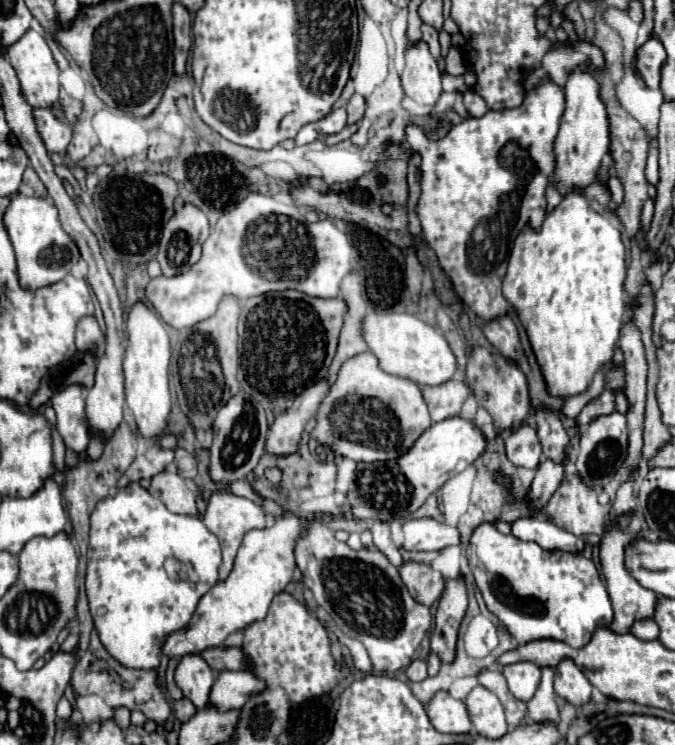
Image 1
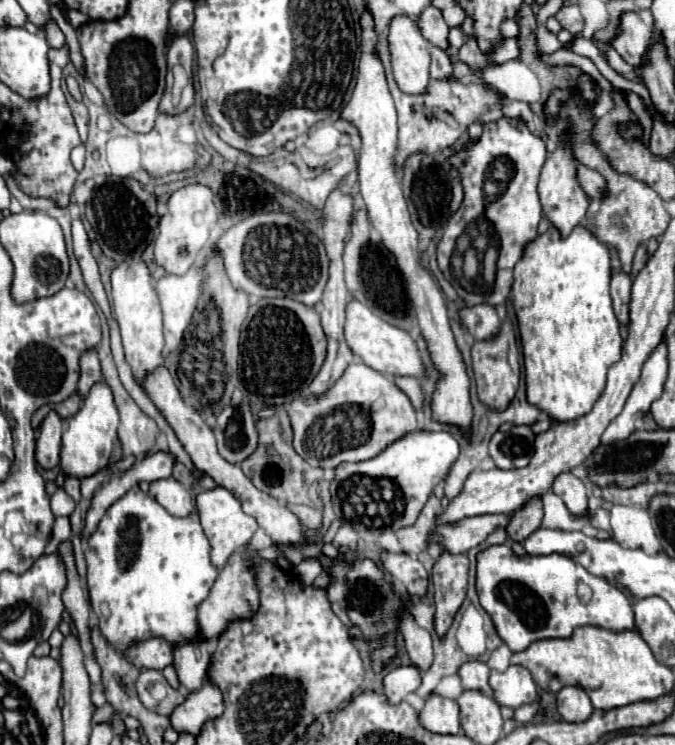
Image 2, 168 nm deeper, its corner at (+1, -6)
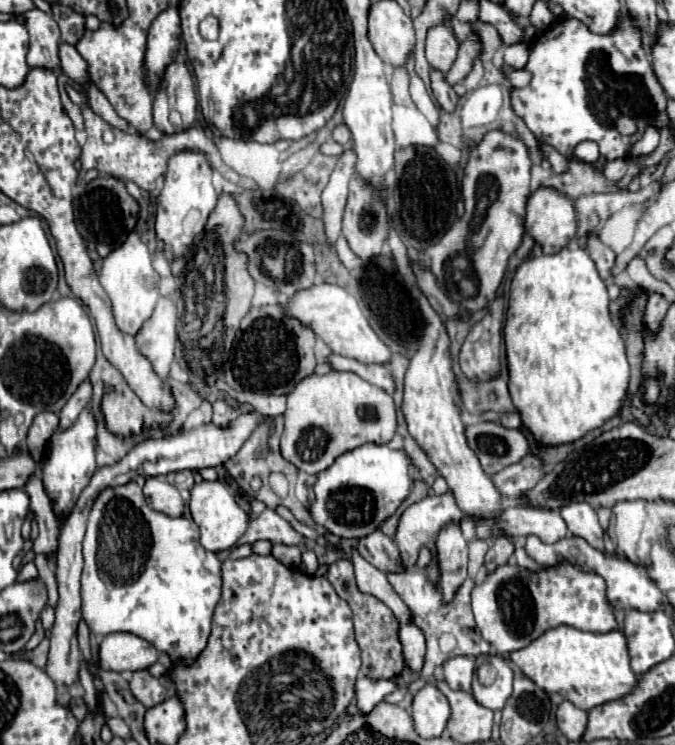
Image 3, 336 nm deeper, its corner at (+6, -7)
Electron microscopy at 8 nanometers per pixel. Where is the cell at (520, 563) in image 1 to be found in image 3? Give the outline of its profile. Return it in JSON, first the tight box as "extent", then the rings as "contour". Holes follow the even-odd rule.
{"extent":[472,559,616,653],"contour":[[[558,559],[556,565],[540,571],[520,569],[518,565],[500,565],[496,571],[474,587],[472,609],[476,625],[482,637],[498,649],[498,653],[510,653],[530,645],[544,631],[570,625],[582,631],[606,633],[616,629],[614,607],[606,597],[606,581],[590,571],[582,571],[566,559]]]}

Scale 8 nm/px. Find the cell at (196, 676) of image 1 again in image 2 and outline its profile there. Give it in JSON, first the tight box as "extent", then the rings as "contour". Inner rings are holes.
{"extent":[85,486,219,690],"contour":[[[135,486],[125,496],[115,500],[115,504],[111,504],[87,544],[89,546],[85,550],[85,561],[89,600],[91,608],[99,618],[101,634],[107,638],[107,642],[115,650],[123,652],[127,646],[139,640],[161,636],[174,647],[173,666],[177,670],[179,682],[187,686],[187,690],[201,688],[201,684],[207,680],[207,666],[211,662],[211,656],[209,640],[199,636],[197,606],[209,596],[209,590],[219,572],[209,560],[209,540],[203,534],[197,512],[191,512],[191,516],[185,518],[171,516],[151,496],[141,492],[139,486]]]}

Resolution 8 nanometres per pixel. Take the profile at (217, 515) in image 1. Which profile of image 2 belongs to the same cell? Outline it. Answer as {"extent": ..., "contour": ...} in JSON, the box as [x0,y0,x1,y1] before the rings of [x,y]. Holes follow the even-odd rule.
{"extent":[197,486,257,568],"contour":[[[215,486],[213,490],[201,492],[197,496],[197,512],[201,516],[201,526],[205,530],[205,536],[209,538],[209,544],[211,544],[211,562],[217,568],[221,568],[233,552],[247,546],[253,532],[257,530],[257,520],[253,516],[247,516],[241,510],[241,504],[237,502],[237,498],[231,496],[231,492],[227,492],[223,486]]]}

